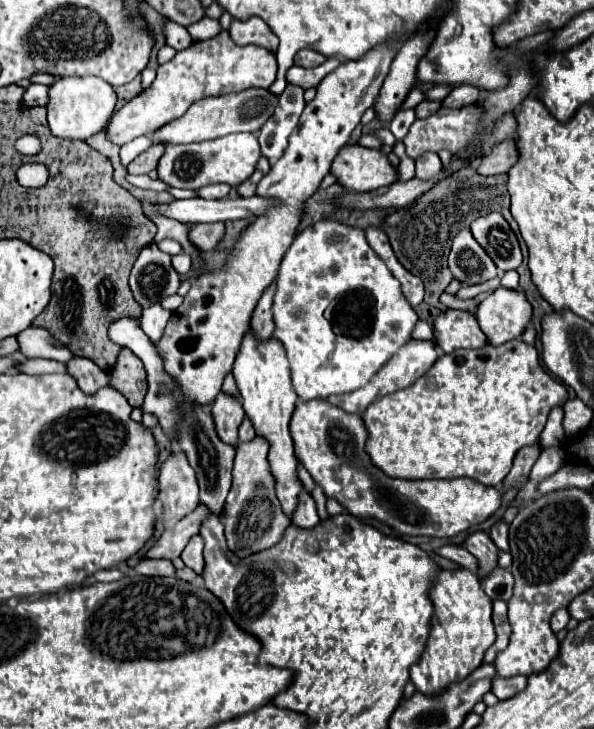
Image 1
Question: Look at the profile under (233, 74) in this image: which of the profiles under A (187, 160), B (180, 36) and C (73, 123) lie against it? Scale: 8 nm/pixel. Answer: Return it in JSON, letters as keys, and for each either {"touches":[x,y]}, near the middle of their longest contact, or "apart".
{"A":"apart","B":{"touches":[186,47]},"C":{"touches":[109,120]}}

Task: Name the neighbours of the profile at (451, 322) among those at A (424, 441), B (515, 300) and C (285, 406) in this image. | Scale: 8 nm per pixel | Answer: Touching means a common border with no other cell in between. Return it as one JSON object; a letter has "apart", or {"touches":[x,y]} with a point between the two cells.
{"A":{"touches":[465,348]},"B":{"touches":[481,328]},"C":"apart"}

